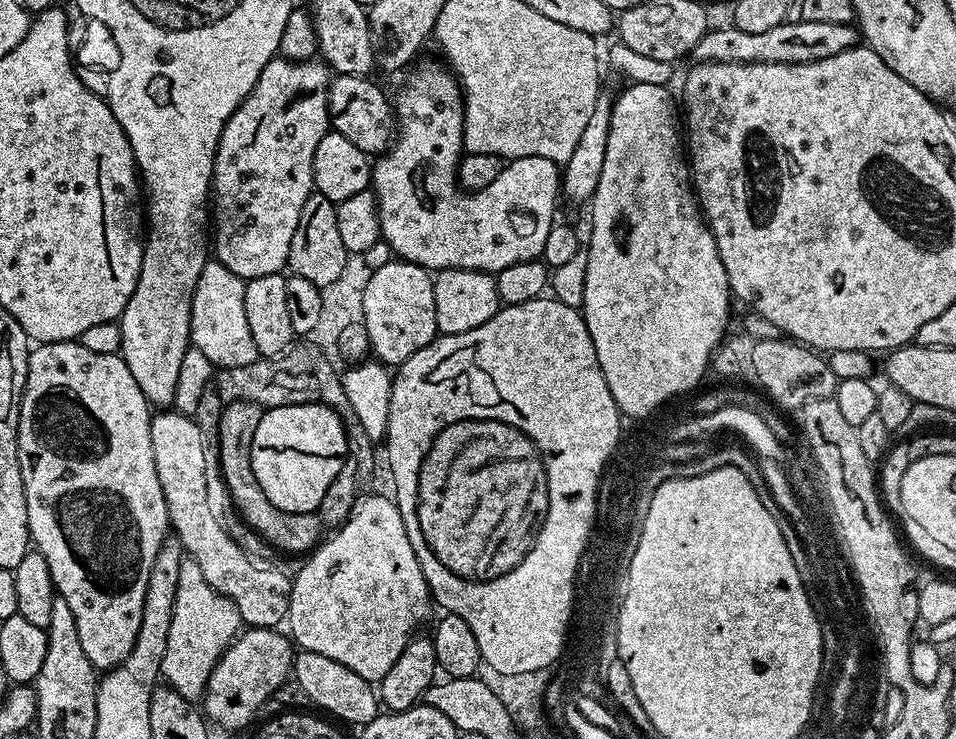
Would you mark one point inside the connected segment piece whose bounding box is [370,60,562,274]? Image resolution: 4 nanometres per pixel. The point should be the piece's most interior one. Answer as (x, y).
(426, 218)

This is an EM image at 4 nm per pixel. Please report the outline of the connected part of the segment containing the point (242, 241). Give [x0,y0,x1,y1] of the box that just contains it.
[210,58,330,282]

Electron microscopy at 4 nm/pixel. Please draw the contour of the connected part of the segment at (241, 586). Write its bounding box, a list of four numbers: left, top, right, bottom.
[150,410,292,628]

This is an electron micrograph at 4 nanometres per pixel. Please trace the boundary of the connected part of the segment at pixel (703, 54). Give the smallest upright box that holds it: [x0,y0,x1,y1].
[695,19,858,64]

